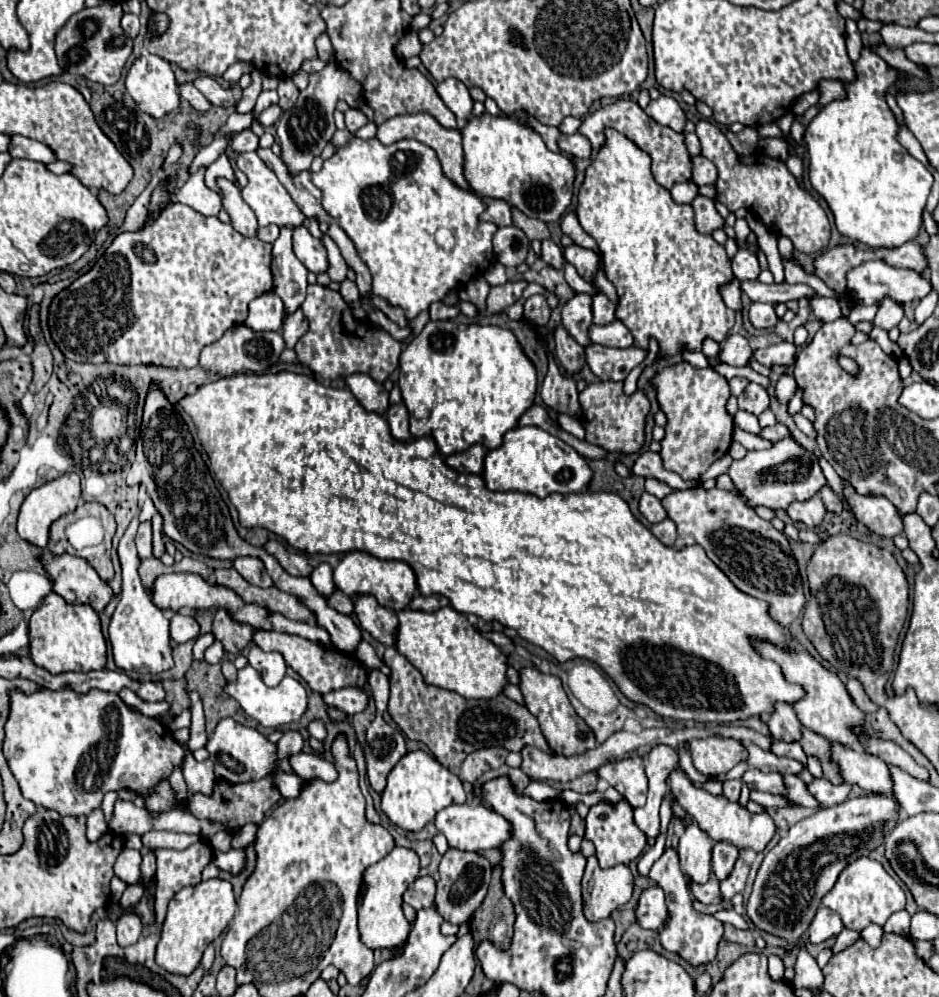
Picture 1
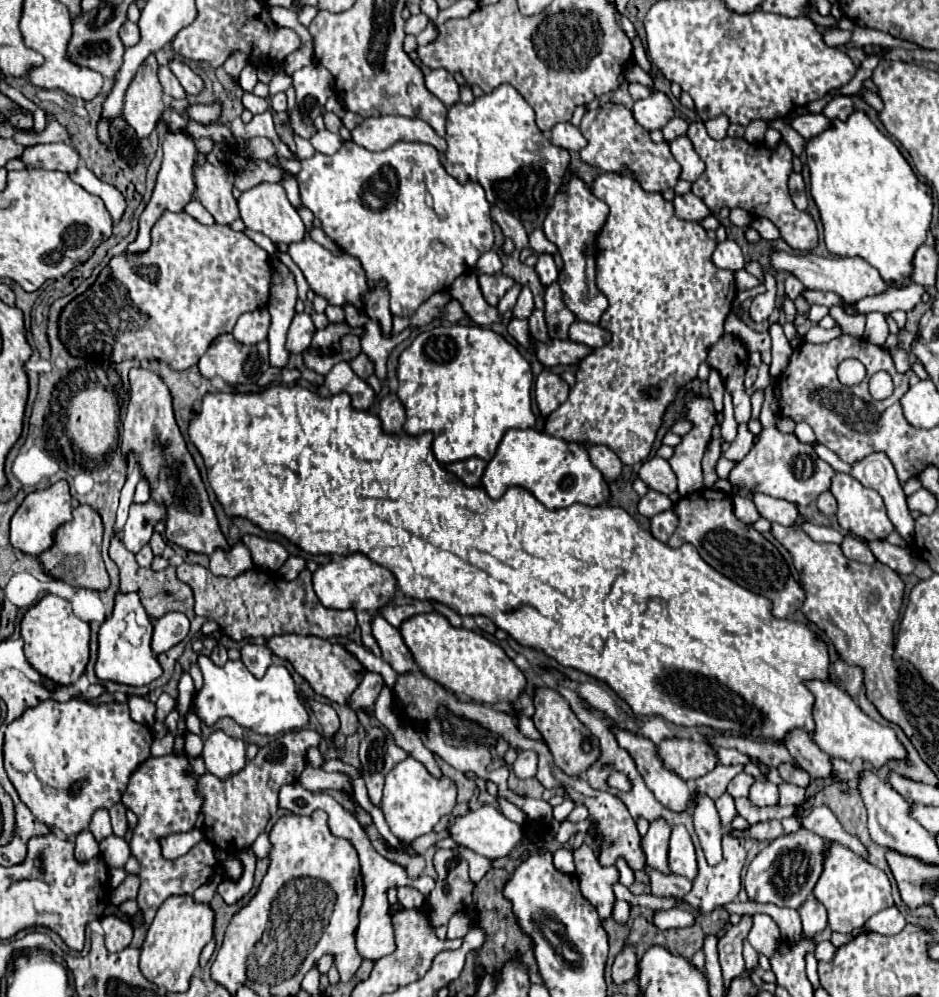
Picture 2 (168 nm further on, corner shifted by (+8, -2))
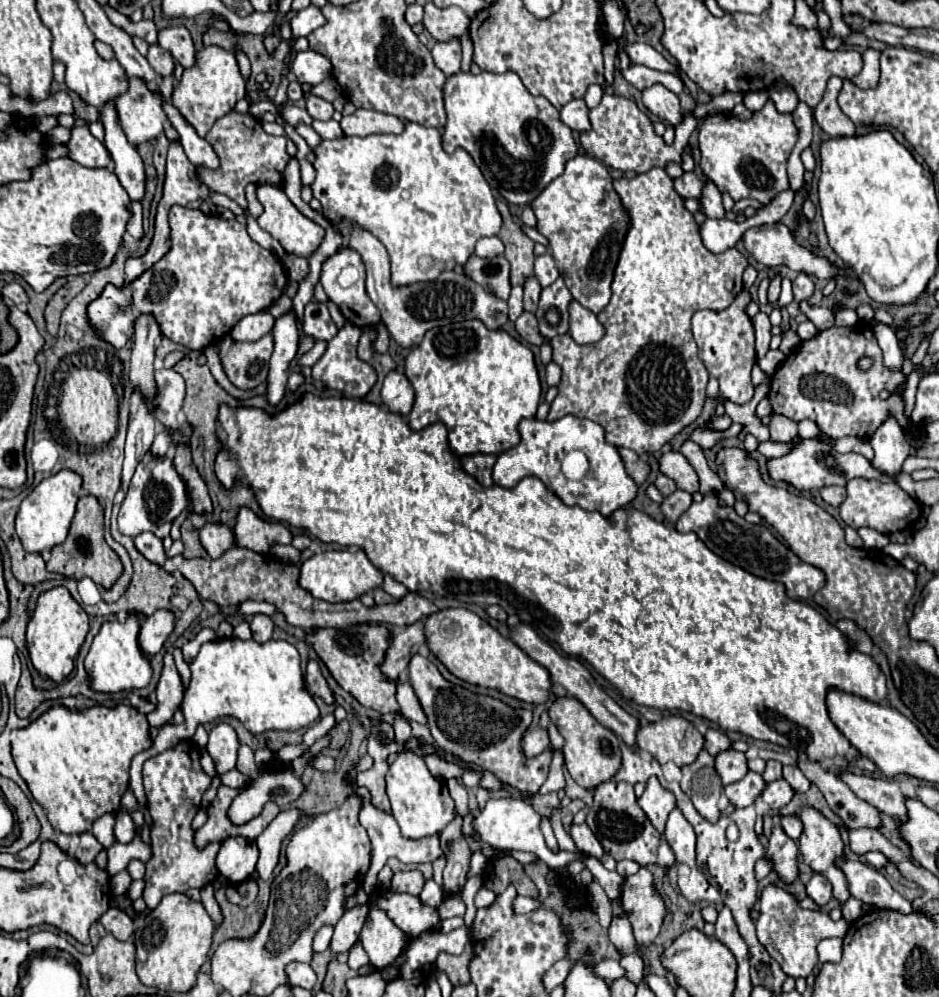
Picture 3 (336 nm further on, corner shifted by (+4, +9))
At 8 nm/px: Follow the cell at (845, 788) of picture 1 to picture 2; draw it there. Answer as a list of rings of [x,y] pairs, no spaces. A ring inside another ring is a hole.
[[[780,783],[778,793],[780,793],[778,805],[782,805],[782,807],[784,805],[798,805],[804,799],[804,789],[800,789],[796,785],[788,785],[788,783]]]

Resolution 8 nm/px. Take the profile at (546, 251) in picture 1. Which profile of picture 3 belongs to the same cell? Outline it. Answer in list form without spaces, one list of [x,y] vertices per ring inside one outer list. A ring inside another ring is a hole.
[[[546,252],[546,254],[536,258],[536,262],[534,262],[534,274],[536,274],[536,278],[538,278],[538,282],[542,286],[550,286],[560,276],[558,264],[556,264],[556,260],[554,260],[554,256],[550,252]]]

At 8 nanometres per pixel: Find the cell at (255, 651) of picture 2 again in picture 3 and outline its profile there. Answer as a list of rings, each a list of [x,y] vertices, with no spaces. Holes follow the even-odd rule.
[[[256,614],[254,620],[250,622],[250,628],[252,628],[252,640],[256,640],[258,644],[266,644],[268,640],[272,640],[274,624],[272,624],[272,620],[268,616]]]

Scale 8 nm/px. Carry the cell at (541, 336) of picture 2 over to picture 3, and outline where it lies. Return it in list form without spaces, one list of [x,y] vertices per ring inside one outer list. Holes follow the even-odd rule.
[[[536,278],[526,280],[524,284],[524,310],[526,312],[536,312],[538,302],[540,302],[540,292],[542,292],[542,286]]]

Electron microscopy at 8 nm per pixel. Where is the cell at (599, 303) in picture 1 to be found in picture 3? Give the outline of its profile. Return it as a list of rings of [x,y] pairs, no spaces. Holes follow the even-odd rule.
[[[576,156],[568,160],[566,170],[532,202],[532,210],[538,218],[536,230],[550,240],[552,256],[558,262],[558,270],[584,308],[598,314],[610,302],[610,284],[618,252],[622,248],[622,236],[630,224],[618,194],[612,188],[612,178],[606,166],[592,156]],[[582,288],[590,292],[584,294]]]

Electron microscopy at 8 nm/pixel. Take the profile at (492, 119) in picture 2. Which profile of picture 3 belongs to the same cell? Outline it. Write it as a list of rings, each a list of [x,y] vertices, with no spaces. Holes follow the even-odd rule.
[[[458,72],[444,84],[444,104],[448,114],[448,122],[442,134],[444,150],[452,154],[456,148],[464,148],[482,170],[488,184],[496,188],[496,192],[510,204],[530,204],[554,178],[564,172],[566,162],[578,154],[572,130],[560,122],[558,110],[544,96],[532,96],[514,72],[480,72],[478,76]]]

